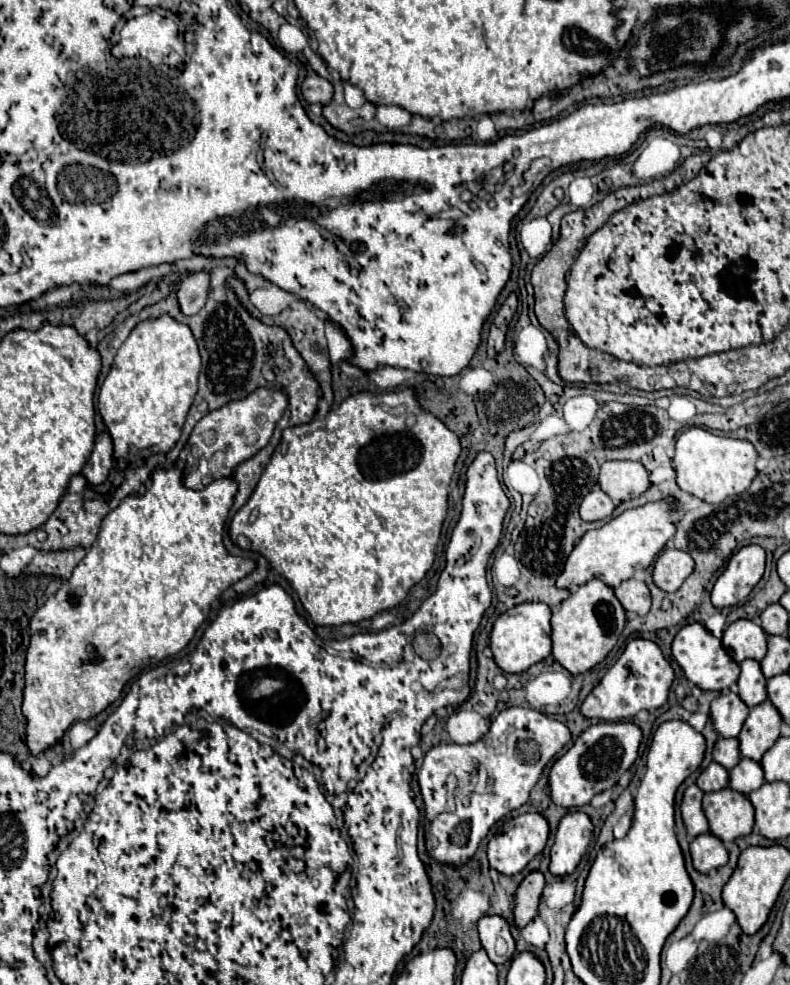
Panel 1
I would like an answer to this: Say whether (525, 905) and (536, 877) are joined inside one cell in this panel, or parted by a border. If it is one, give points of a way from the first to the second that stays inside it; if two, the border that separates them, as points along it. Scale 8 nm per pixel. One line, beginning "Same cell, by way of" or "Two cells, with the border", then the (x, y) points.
Same cell, by way of (530, 890)

